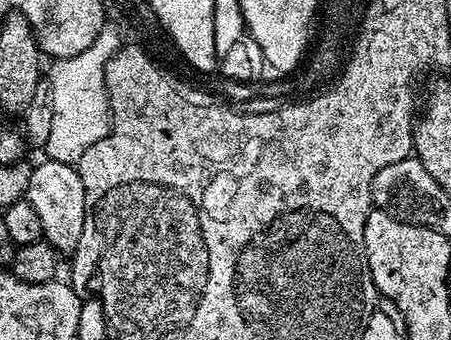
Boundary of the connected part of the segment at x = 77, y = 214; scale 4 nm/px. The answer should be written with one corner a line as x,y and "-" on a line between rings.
43,159
40,165
34,166
25,200
41,219
43,240
61,255
74,253
77,243
81,243
81,230
85,227
85,187
78,168
65,161

